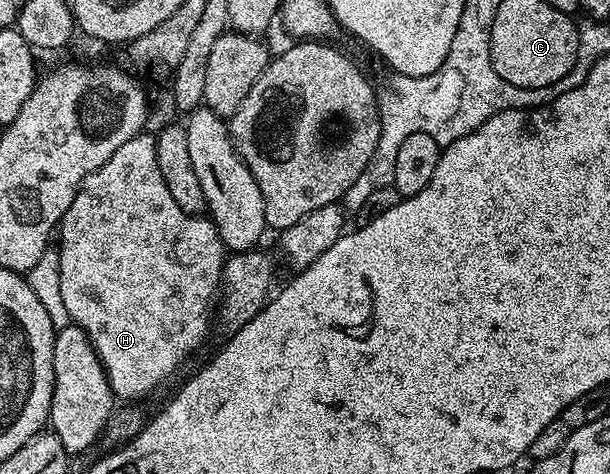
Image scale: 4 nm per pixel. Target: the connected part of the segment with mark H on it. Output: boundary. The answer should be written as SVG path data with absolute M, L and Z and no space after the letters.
M141 131L131 140L125 149L113 151L113 155L97 171L93 171L83 180L79 190L75 192L73 203L69 211L65 211L57 230L57 250L60 257L60 293L65 301L65 308L69 311L72 322L80 325L87 332L97 355L101 359L103 368L107 371L107 378L111 384L112 394L119 397L123 403L135 403L138 397L147 397L162 381L167 381L179 369L179 364L190 355L194 349L203 345L207 332L211 329L211 308L216 308L217 298L221 293L223 279L223 262L225 260L225 246L219 237L214 221L203 215L192 215L181 211L177 203L173 203L173 195L169 195L169 187L165 187L165 179L161 175L155 150L155 137Z

